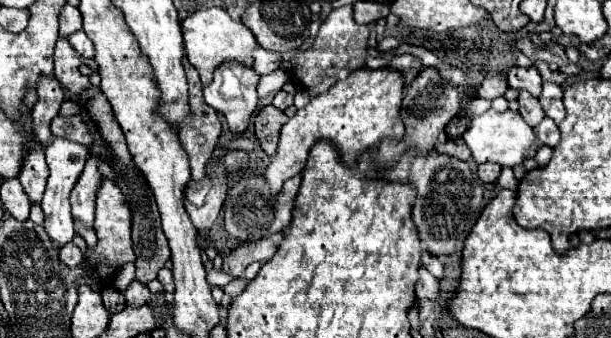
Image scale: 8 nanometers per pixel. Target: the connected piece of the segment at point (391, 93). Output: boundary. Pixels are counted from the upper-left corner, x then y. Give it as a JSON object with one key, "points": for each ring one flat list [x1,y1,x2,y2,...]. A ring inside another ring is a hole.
{"points":[[393,67,381,69,355,69,347,79,335,83,329,91,311,97,311,101,301,107,281,129,279,147,273,155,271,165,265,171,265,179,271,185,271,193,277,195,283,183,299,175,307,163,309,149,321,141,329,139,339,149,345,163,355,165,357,157,371,147,377,147,385,137,403,137,401,121,401,101,403,101,405,77]]}

